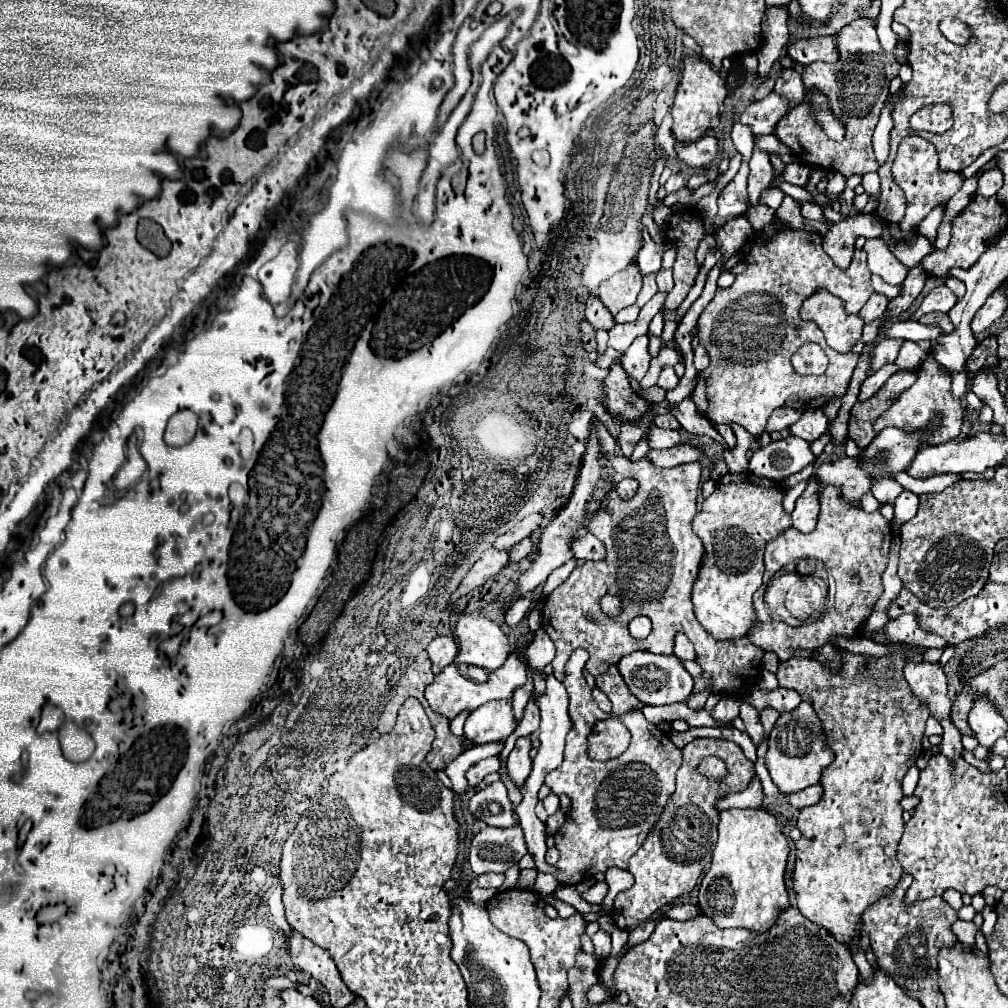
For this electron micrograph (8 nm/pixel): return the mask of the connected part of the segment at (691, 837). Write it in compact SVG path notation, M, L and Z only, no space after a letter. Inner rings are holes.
M698 738L682 748L682 765L676 774L676 792L664 808L660 822L650 830L640 850L630 858L628 870L634 874L634 886L618 892L612 908L612 918L618 928L632 930L640 922L646 922L662 906L676 902L682 894L688 894L698 884L698 878L710 868L712 850L718 838L718 800L728 794L740 792L754 776L754 762L750 762L742 748L722 738ZM704 756L718 756L726 762L728 776L722 782L702 778L696 772L698 762Z

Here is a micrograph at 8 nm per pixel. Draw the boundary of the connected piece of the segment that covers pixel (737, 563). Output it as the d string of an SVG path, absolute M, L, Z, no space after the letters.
M750 472L742 474L726 474L718 480L716 492L704 500L702 510L694 516L692 530L704 542L706 554L698 572L698 580L694 582L692 602L698 622L708 630L708 634L716 640L738 640L744 638L756 620L756 612L752 608L752 596L762 586L764 576L764 548L772 538L778 538L782 532L792 528L792 518L782 506L784 488L778 482L770 482L768 478L760 478Z

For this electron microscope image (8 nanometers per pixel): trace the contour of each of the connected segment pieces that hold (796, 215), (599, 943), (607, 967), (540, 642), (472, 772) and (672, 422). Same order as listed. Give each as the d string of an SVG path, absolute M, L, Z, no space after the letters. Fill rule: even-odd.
M790 196L784 198L782 206L776 210L776 216L782 218L782 222L790 228L800 228L800 230L814 230L818 234L826 234L828 232L828 222L812 222L806 220L800 214L800 204L796 204Z
M600 930L598 934L592 936L594 942L594 954L598 960L606 960L610 956L610 934L606 934L604 930Z
M627 944L621 949L621 951L612 956L612 958L608 958L602 966L600 966L600 974L598 974L598 982L601 986L610 986L610 984L614 984L613 982L613 974L619 964L620 958L626 948Z
M538 628L538 630L536 630L536 636L534 636L534 640L532 640L532 644L530 644L528 650L526 650L530 668L542 672L544 666L554 660L554 654L556 654L554 642L550 640L550 636L546 636L546 632L544 632L542 628Z
M500 756L484 758L484 760L476 762L476 764L468 770L468 774L466 774L468 784L470 784L470 786L478 786L478 784L482 782L484 776L488 776L488 774L492 774L492 772L498 772L500 768L502 768L502 760L500 760Z
M664 414L664 416L656 416L656 418L654 418L654 424L656 424L658 428L666 428L666 430L678 430L678 428L680 428L678 420L674 418L674 414Z

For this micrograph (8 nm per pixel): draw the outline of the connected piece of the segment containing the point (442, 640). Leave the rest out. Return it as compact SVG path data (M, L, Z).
M440 636L440 638L434 638L434 640L428 644L426 652L430 654L434 672L438 674L438 672L442 672L448 664L454 662L458 648L456 648L452 636Z

